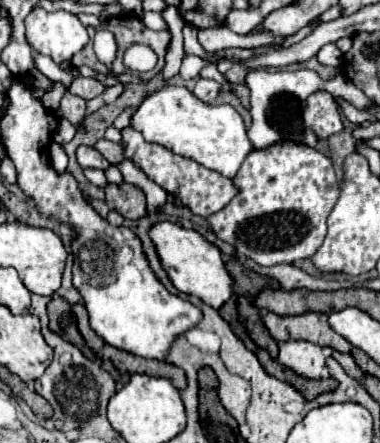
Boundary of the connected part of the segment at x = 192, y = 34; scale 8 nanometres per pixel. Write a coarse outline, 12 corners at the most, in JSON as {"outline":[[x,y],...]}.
{"outline":[[184,27],[186,55],[198,55],[216,63],[216,55],[208,53],[196,37],[196,27]]}

